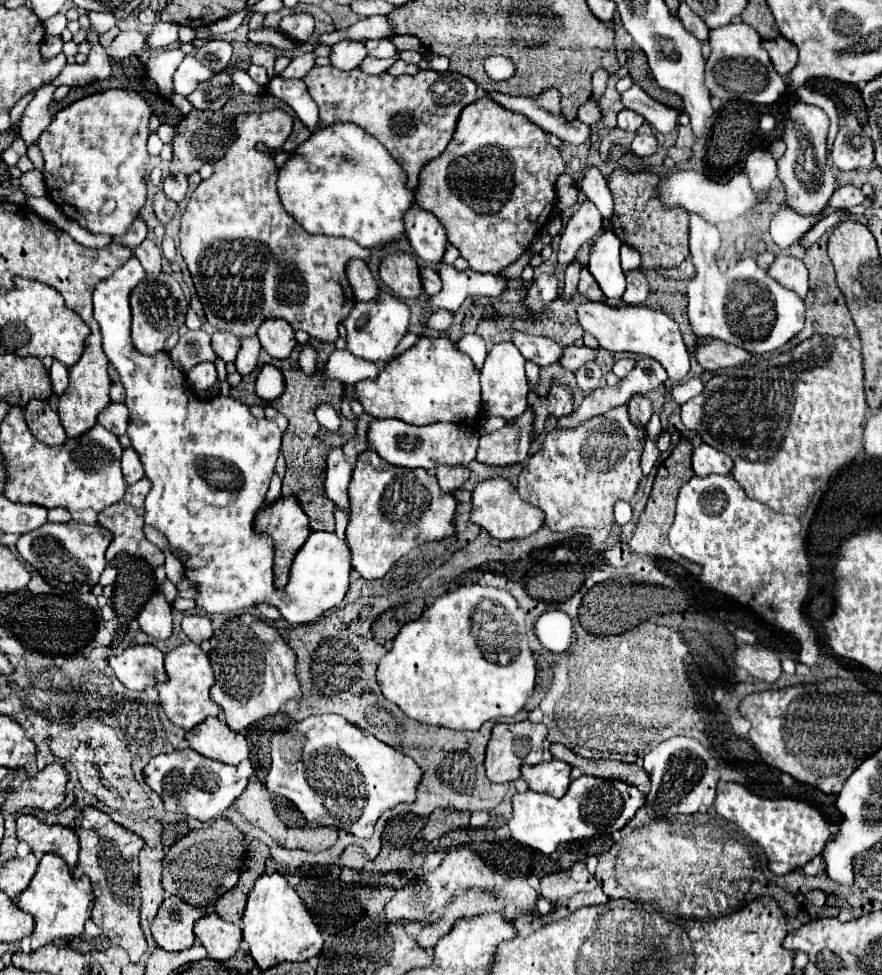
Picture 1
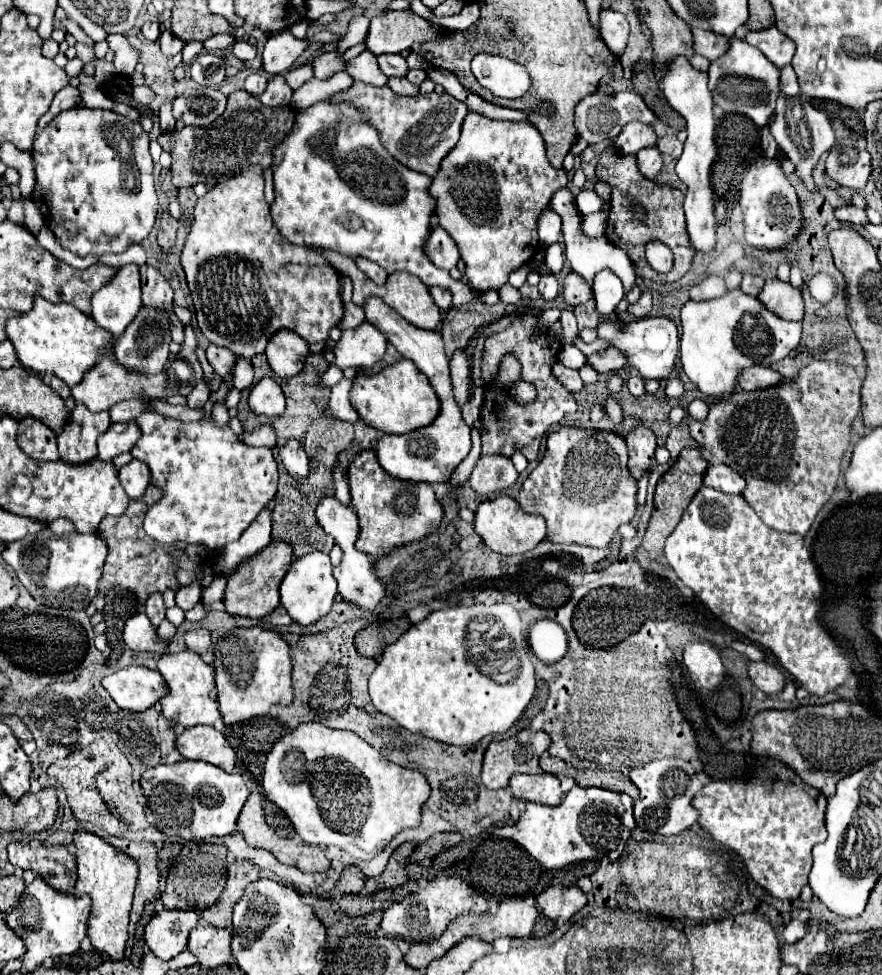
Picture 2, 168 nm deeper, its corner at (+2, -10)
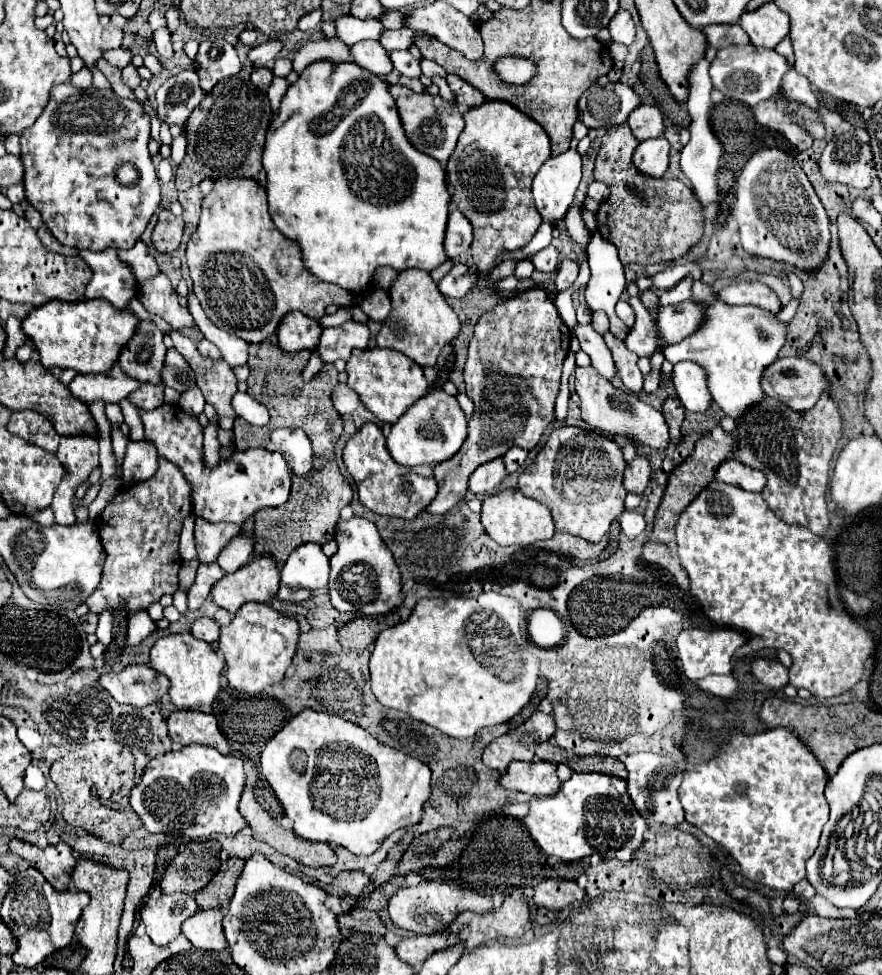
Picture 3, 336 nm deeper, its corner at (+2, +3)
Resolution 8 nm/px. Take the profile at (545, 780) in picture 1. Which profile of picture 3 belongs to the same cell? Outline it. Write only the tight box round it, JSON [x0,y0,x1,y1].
[500,762,560,796]

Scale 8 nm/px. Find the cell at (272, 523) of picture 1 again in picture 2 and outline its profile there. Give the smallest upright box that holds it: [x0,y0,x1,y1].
[224,543,292,619]

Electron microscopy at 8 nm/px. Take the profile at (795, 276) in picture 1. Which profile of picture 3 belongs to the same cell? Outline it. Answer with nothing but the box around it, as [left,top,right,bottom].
[718,282,782,314]

